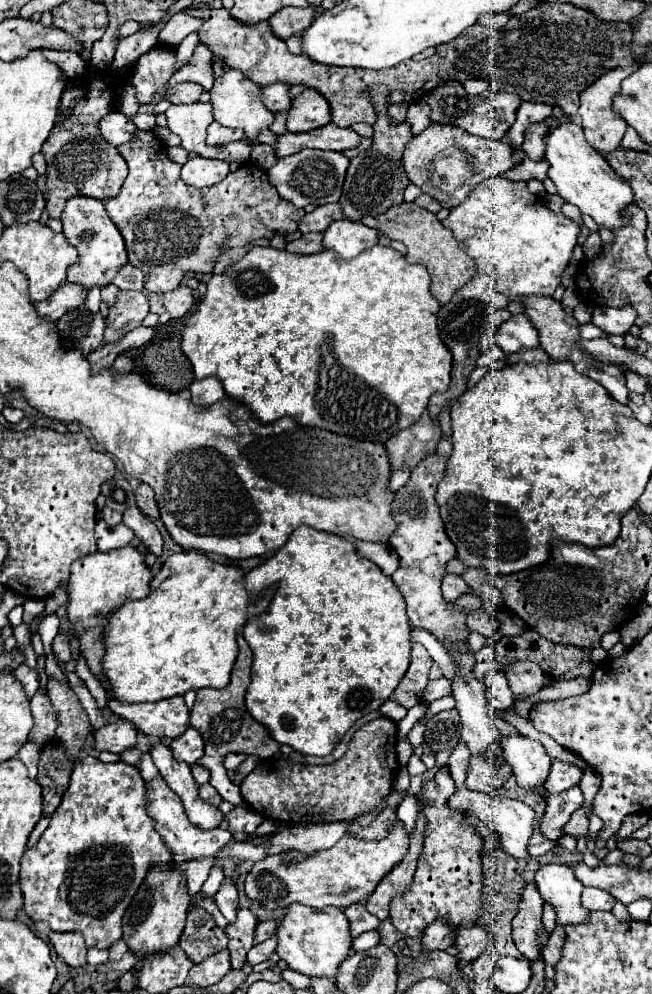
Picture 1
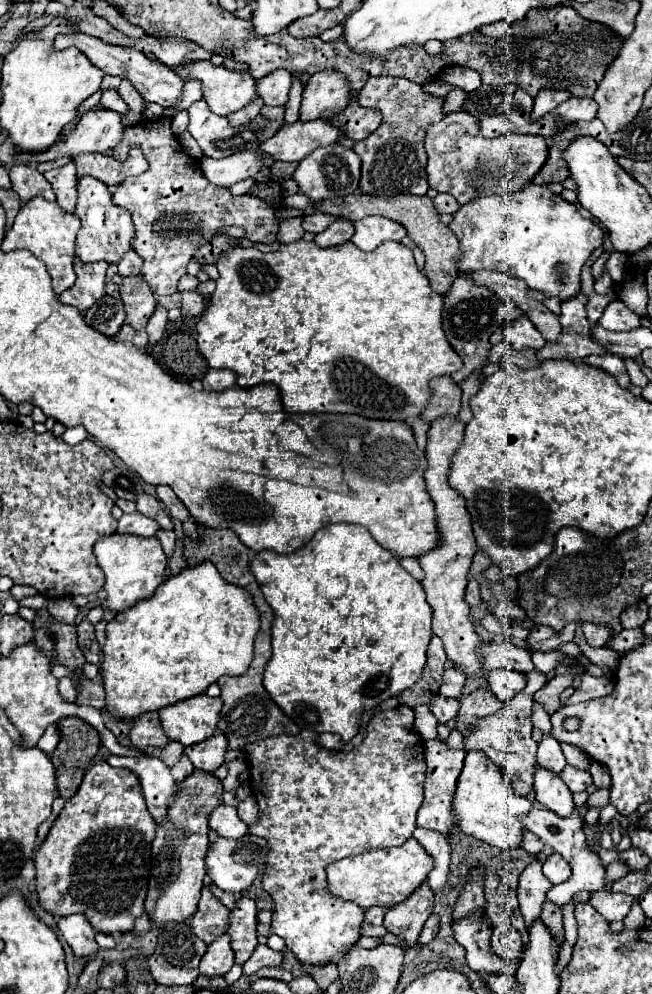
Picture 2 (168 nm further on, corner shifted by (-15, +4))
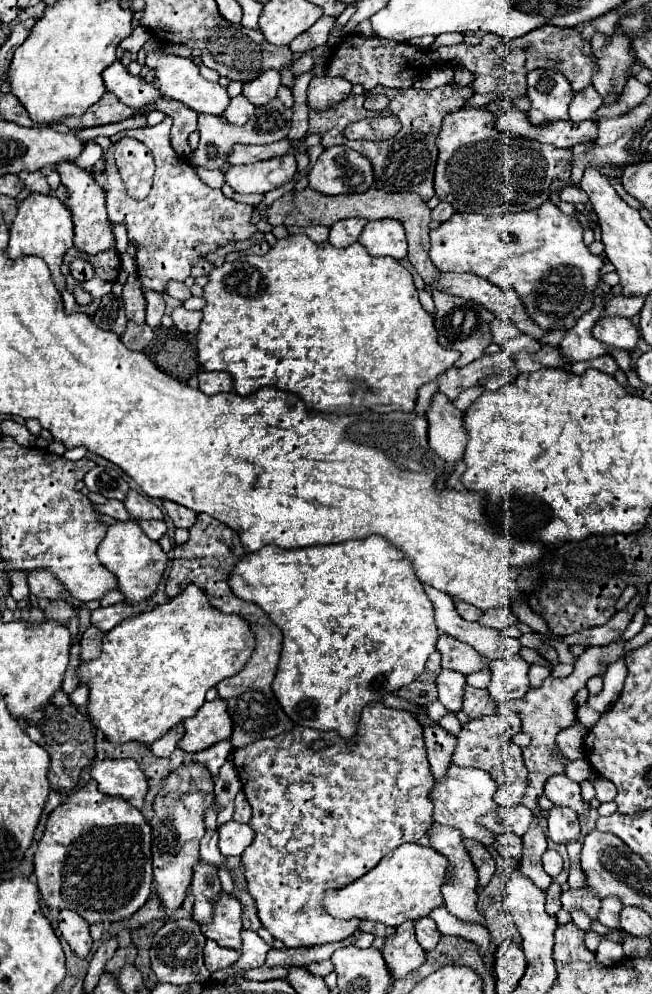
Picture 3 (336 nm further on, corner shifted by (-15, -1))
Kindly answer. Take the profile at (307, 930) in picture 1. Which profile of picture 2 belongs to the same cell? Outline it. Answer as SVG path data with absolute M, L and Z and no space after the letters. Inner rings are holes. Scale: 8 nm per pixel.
M400 704L398 708L394 710L388 710L384 712L384 722L382 726L380 724L372 724L366 732L366 738L362 740L360 746L348 750L348 752L332 752L328 748L322 748L319 746L318 733L308 729L302 729L298 735L278 734L266 738L266 740L260 740L260 742L252 742L250 746L246 746L246 762L248 762L248 770L250 770L250 776L248 776L248 784L250 784L250 790L260 806L260 814L258 814L258 820L250 826L250 832L254 836L260 836L268 842L270 846L270 854L266 858L266 872L262 874L262 888L270 894L272 902L274 902L274 910L272 910L272 934L280 936L286 940L286 946L294 952L296 960L300 960L302 964L326 964L330 960L340 960L342 954L356 944L356 940L360 938L360 924L362 924L362 918L360 918L360 906L356 906L354 902L344 901L337 899L333 894L326 890L326 866L336 862L336 860L342 860L346 856L356 856L360 852L368 852L368 850L376 850L376 848L390 848L390 846L400 846L404 844L412 832L416 830L416 812L418 808L422 806L422 800L424 800L424 778L426 778L426 762L424 762L424 740L420 738L420 734L414 730L414 712L412 708Z

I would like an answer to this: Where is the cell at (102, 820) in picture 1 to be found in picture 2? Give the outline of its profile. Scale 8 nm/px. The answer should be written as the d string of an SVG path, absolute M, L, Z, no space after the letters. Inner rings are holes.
M106 762L94 764L34 854L40 906L58 916L84 914L96 930L106 934L132 930L134 920L144 912L146 868L154 834L156 822L148 814L136 776ZM72 876L78 876L74 896L70 894Z

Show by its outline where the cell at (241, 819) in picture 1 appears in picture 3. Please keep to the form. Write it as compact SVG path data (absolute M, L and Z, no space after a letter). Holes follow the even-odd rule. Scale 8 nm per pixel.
M242 791L236 795L236 801L234 801L234 819L238 823L248 823L252 819L250 803L248 803L248 799L246 799L246 795Z

